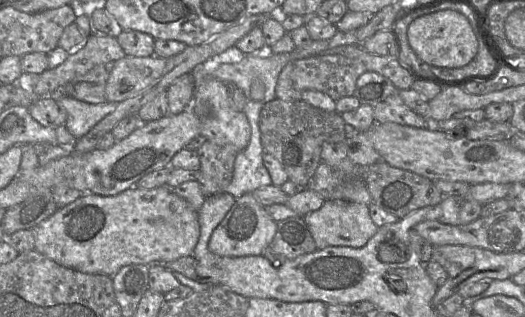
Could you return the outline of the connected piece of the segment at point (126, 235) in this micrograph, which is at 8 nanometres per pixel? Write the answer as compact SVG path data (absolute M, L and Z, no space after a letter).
M167 185L152 189L141 189L137 187L132 187L122 191L121 193L115 196L84 194L72 203L64 206L63 208L58 209L52 216L42 221L32 230L34 231L35 238L34 250L36 250L37 252L41 253L42 255L45 255L46 257L61 266L71 268L82 273L104 274L110 277L115 275L122 267L127 265L145 264L150 266L152 264L173 261L182 256L192 256L200 236L198 212L195 211L183 198L178 196L173 191L173 189L169 188Z

